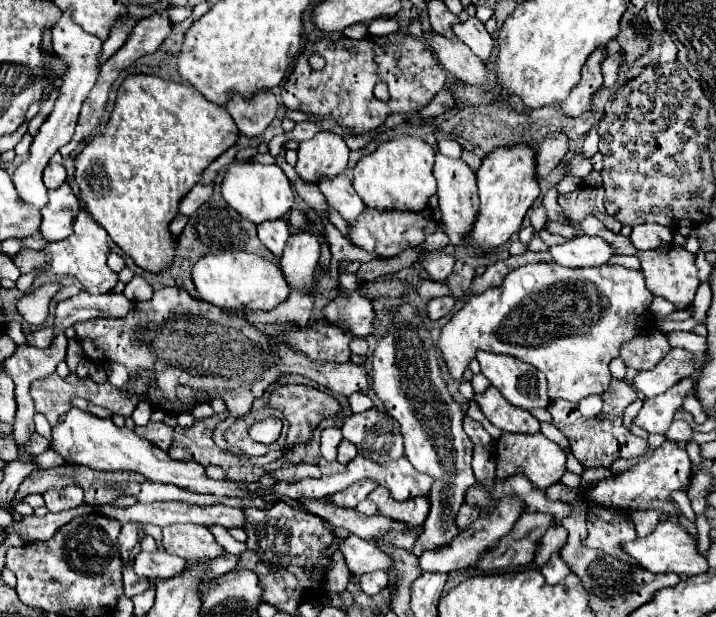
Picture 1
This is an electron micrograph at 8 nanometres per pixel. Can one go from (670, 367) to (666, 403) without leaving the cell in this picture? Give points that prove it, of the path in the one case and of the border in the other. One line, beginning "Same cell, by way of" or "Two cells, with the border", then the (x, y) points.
Two cells, with the border (646, 399), (660, 396), (671, 386), (678, 384), (679, 380), (683, 380), (683, 378), (695, 378)

